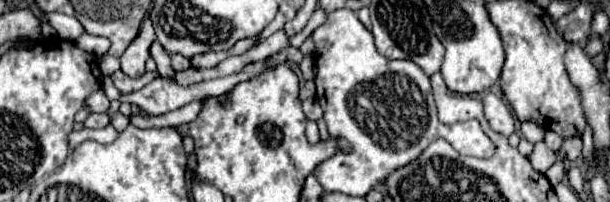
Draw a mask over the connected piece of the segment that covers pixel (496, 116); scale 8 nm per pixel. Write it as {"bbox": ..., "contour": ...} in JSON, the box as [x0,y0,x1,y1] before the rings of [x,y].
{"bbox":[483,92,515,136],"contour":[[[487,92],[483,96],[483,106],[485,106],[485,118],[489,120],[489,126],[495,132],[503,136],[509,136],[515,132],[515,118],[509,112],[509,106],[505,104],[503,98],[499,98],[493,92]]]}

